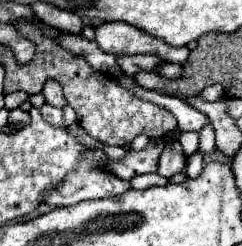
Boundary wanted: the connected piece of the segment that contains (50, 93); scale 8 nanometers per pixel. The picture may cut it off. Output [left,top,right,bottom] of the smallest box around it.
[42,80,66,108]

